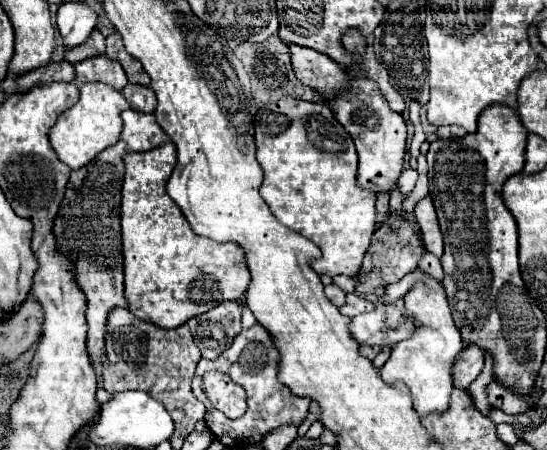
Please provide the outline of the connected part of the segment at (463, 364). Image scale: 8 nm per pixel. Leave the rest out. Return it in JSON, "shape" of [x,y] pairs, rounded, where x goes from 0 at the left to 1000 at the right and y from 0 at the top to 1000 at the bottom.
{"shape":[[[872,767],[850,771],[832,807],[832,860],[854,864],[883,820],[883,776]]]}

